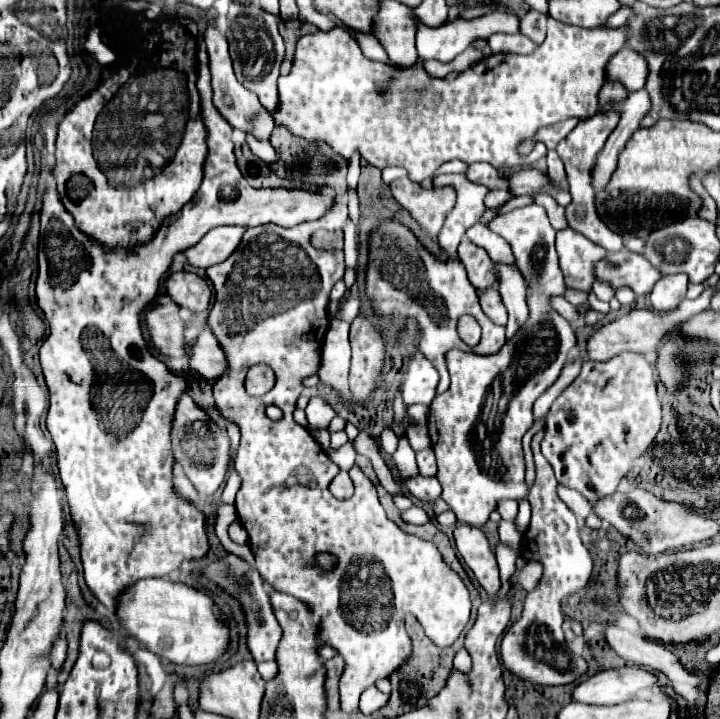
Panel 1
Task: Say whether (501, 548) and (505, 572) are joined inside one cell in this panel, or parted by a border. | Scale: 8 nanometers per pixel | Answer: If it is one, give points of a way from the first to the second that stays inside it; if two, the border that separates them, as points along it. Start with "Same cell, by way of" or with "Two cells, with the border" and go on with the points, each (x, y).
Same cell, by way of (505, 560)

